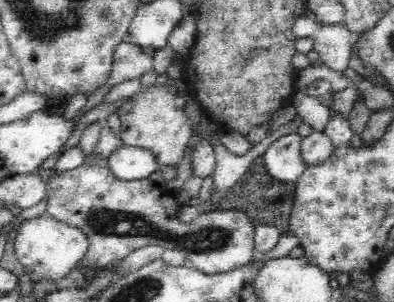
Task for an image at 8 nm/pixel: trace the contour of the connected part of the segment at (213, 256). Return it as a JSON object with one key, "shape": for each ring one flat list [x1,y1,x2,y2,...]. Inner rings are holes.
{"shape":[[100,165,80,167,61,174,45,174,46,187,46,214,63,223,73,226,87,238,87,249,81,261,97,271,115,270,121,267,126,257,134,251,144,247,158,245,166,249,178,249,185,255,188,265,204,274,225,273,248,264,253,249,253,225,249,217,237,210,218,208,209,211,202,217,195,218,192,222,182,222,177,219,179,203,171,195,165,195,157,185,148,179,137,181,121,181,110,175,106,167]]}

